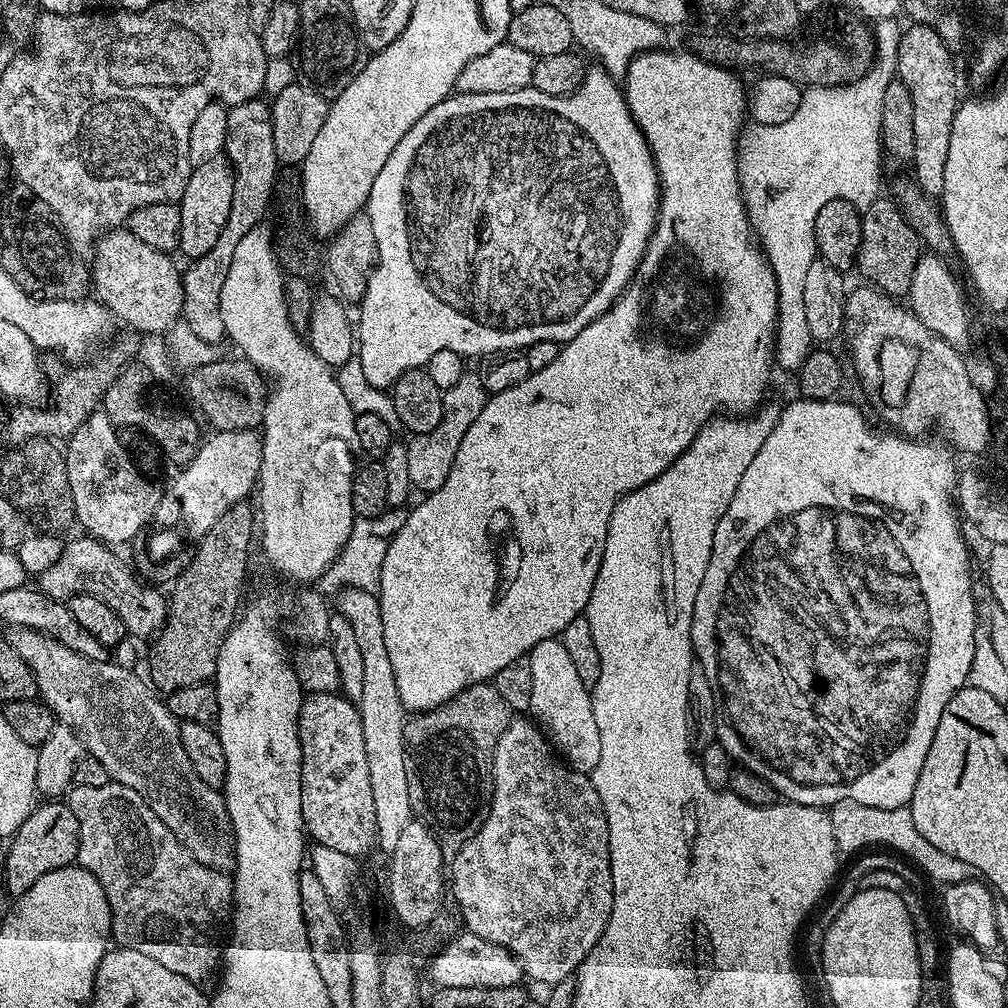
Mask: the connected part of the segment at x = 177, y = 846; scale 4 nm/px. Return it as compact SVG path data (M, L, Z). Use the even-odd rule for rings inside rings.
M109 782L106 786L76 784L67 793L66 803L70 810L74 810L74 818L78 818L80 845L76 864L98 878L106 894L112 919L116 921L112 925L111 939L119 947L138 950L154 958L154 962L162 962L166 970L174 970L174 974L182 974L182 978L187 980L204 982L212 971L215 973L222 964L222 937L234 907L232 876L194 859L186 846L182 846L182 842L178 842L176 835L162 822L162 818L154 814L142 794L130 786L115 782ZM139 908L152 912L152 924L120 924L123 916Z

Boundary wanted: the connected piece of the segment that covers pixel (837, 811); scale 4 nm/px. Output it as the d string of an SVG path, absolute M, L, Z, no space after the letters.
M843 800L832 805L830 809L832 825L834 826L834 842L841 853L860 852L863 848L872 848L875 844L881 844L884 848L893 848L901 852L908 860L917 864L917 869L924 873L928 868L942 868L942 854L938 854L938 846L926 842L922 834L912 821L912 809L879 808L878 806L862 806L853 800Z

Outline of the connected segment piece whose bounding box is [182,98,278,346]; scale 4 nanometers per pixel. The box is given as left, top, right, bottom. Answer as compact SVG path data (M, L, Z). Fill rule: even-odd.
M257 98L255 100L247 100L241 104L233 104L228 108L228 121L226 122L226 142L224 143L223 155L227 156L228 161L232 163L232 173L234 174L234 199L230 201L230 218L226 218L226 226L222 226L222 234L218 234L218 242L215 243L213 249L207 254L202 254L202 258L191 261L182 272L182 279L184 281L184 310L182 313L183 323L194 333L199 340L206 342L210 346L216 346L219 340L225 339L224 323L222 322L222 286L226 283L226 273L230 270L230 261L234 258L234 249L238 246L238 242L242 242L242 238L246 238L246 234L250 234L250 230L255 228L257 224L265 219L264 207L270 204L270 197L274 192L274 185L276 183L276 174L278 171L278 161L276 158L276 151L274 150L274 126L272 125L272 110L267 103L263 104L263 99Z

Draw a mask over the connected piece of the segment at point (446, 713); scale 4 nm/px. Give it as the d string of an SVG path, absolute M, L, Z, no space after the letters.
M485 682L462 690L429 712L415 713L404 725L410 804L413 813L420 814L428 808L436 819L434 828L446 862L455 860L460 847L482 826L485 818L482 805L492 798L494 750L502 730L512 719L511 706L492 682Z

